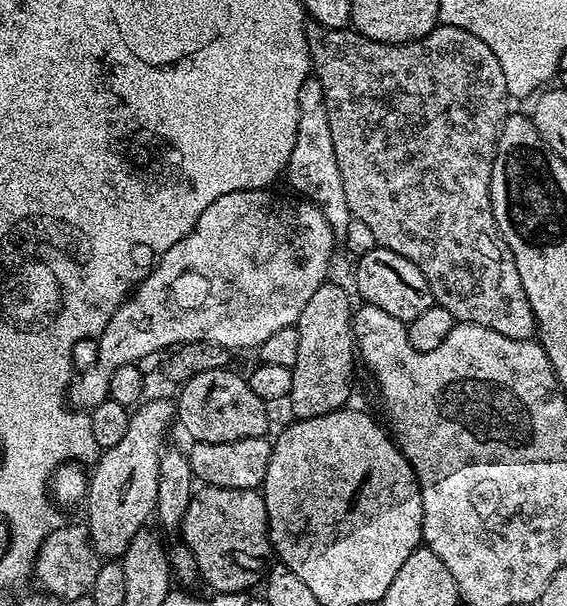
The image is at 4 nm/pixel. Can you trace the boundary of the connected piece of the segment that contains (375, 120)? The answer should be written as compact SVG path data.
M307 20L306 46L310 52L310 68L313 76L318 78L322 88L322 102L328 111L328 127L332 131L332 147L336 151L336 167L340 167L340 179L344 179L344 199L348 199L351 218L358 221L374 236L375 246L396 251L396 255L404 255L408 263L416 263L428 279L428 287L432 291L435 302L452 311L455 322L467 325L488 327L500 335L508 335L508 339L528 341L535 336L536 326L534 312L528 303L528 295L524 291L524 283L520 283L520 271L516 271L516 259L512 259L512 251L508 243L504 243L504 235L494 218L492 199L490 198L490 180L492 179L492 163L498 142L498 132L502 121L508 115L506 101L508 94L504 83L504 71L500 67L500 59L492 55L492 47L484 43L484 39L476 39L468 31L460 27L437 24L433 31L415 41L405 41L399 45L389 45L373 41L363 33L326 29L316 21Z

